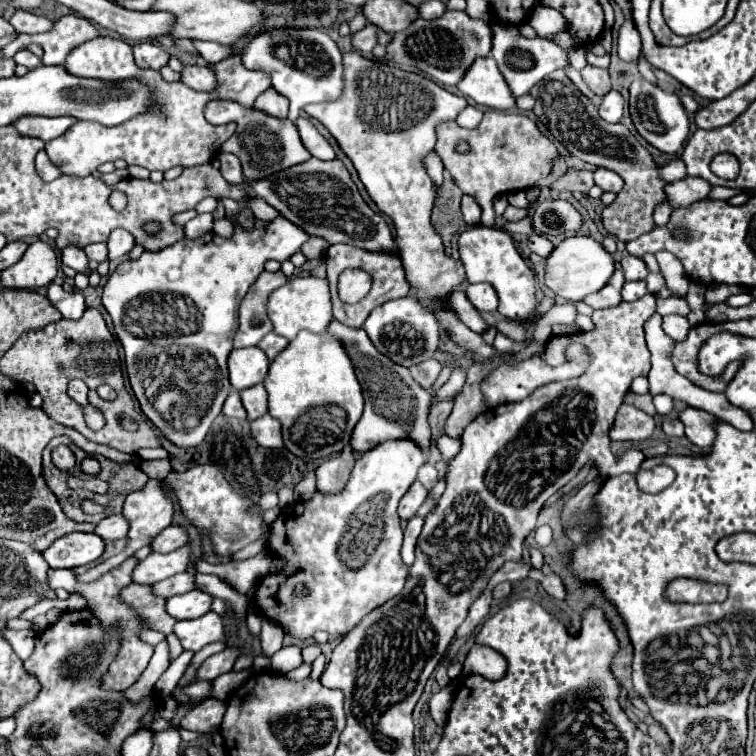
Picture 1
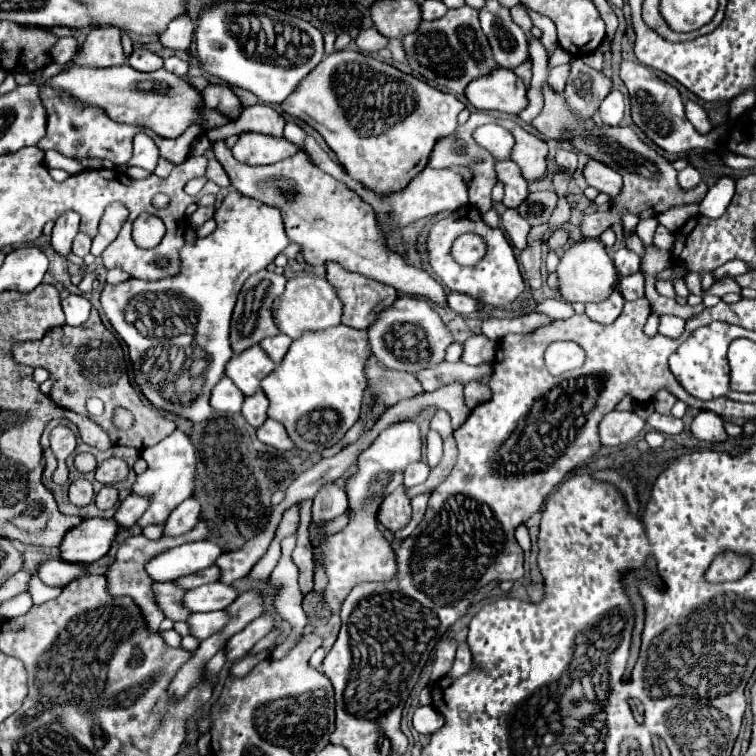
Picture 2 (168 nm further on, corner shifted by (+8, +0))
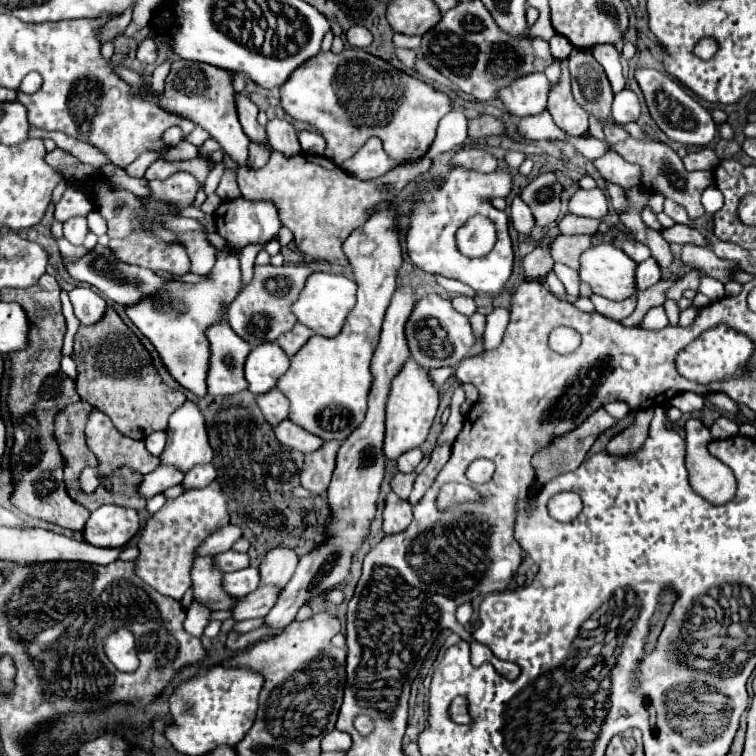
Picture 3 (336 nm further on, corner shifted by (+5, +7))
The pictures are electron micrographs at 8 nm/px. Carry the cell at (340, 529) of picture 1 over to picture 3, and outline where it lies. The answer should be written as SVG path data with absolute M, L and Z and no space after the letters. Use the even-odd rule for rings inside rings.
M407 360L399 374L391 382L391 390L387 396L387 434L385 434L385 456L389 460L397 460L403 452L417 448L429 434L433 418L439 406L439 390L429 378L429 370L415 364L415 360Z

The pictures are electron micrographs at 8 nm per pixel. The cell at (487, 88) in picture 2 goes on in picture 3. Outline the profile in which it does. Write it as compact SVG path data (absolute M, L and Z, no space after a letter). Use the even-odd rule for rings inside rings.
M531 74L515 80L511 86L499 92L505 108L519 116L537 116L547 110L547 96L551 92L551 82L545 74Z

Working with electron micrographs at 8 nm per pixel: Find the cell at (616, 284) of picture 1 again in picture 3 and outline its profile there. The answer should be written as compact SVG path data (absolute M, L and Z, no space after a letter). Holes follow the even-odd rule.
M591 294L591 300L595 304L595 310L611 320L623 320L627 318L633 310L635 310L635 304L637 304L637 298L631 296L627 300L621 300L621 302L613 302L613 300L607 300L603 296L595 296Z

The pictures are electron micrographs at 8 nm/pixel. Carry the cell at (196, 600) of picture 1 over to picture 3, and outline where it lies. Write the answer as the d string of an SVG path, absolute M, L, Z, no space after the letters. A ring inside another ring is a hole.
M243 568L231 574L225 574L223 578L223 588L231 596L247 596L249 592L259 588L259 568Z

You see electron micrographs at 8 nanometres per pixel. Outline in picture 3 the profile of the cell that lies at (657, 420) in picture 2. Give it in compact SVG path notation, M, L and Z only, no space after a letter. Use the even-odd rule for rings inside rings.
M689 418L685 422L685 446L687 446L687 456L685 456L685 466L689 472L689 484L691 488L705 498L711 504L725 504L729 500L735 498L735 490L737 490L737 480L731 474L731 470L727 468L727 464L719 462L715 456L711 456L711 452L707 450L709 442L711 442L711 432L709 426L705 426L699 418Z

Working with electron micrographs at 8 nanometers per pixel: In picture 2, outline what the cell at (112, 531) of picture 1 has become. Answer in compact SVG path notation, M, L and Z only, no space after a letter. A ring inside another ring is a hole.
M130 495L130 497L126 497L126 499L120 503L120 507L116 509L116 513L114 513L112 519L116 519L116 523L120 523L122 529L128 529L128 527L132 527L132 525L136 523L136 519L146 511L146 507L148 507L148 499Z

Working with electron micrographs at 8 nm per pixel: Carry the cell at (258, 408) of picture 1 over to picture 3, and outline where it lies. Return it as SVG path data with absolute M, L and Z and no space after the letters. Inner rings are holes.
M277 388L267 392L267 394L261 394L257 396L257 404L259 408L263 410L263 416L265 420L275 426L275 424L281 424L287 416L289 416L289 400L283 396L283 392L279 392Z

